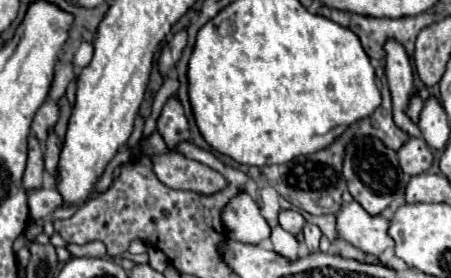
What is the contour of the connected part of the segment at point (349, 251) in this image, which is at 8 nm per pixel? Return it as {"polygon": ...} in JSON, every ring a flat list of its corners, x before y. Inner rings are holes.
{"polygon":[[338,238,338,240,336,240,336,246,340,248,340,254,342,254,342,256,346,256,346,258,356,258,356,260,360,260,360,262,378,262,378,260,368,260,364,252,360,252,360,250,358,250,358,248,354,248,352,244,344,242,342,238]]}

